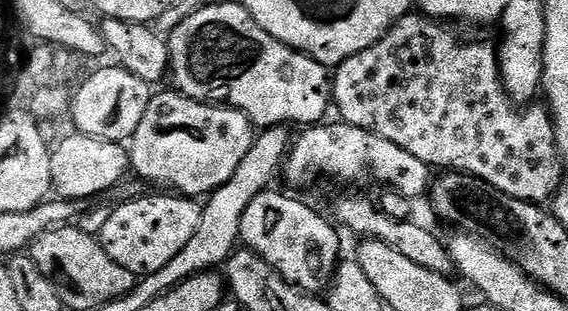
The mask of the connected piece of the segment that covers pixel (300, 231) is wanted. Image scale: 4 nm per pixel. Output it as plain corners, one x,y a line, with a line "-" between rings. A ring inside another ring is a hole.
271,193
259,194
253,204
245,208
239,233
242,245
262,256
286,282
299,287
300,291
322,295
339,269
340,231
334,225
331,227
313,207
295,198

